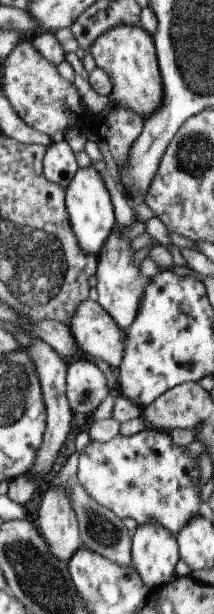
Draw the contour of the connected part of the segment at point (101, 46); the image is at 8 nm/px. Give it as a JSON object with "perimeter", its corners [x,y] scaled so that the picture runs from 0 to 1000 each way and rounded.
{"perimeter":[[[547,42],[505,47],[421,73],[411,81],[439,96],[444,107],[472,111],[514,129],[519,148],[495,156],[467,156],[430,147],[425,140],[369,122],[346,121],[341,138],[355,142],[379,168],[407,174],[444,189],[477,192],[505,181],[542,171],[617,179],[621,184],[659,189],[668,195],[701,191],[706,186],[752,171],[762,158],[762,140],[752,135],[743,111],[734,106],[724,75],[710,60],[654,42]]]}

